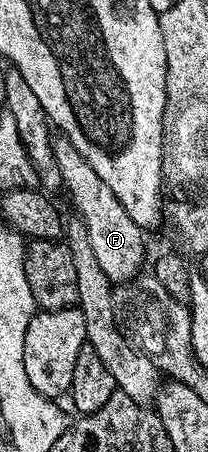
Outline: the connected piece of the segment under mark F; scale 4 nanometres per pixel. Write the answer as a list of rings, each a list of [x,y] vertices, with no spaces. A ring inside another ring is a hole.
[[[65,136],[56,137],[53,141],[53,152],[57,160],[57,168],[63,177],[65,190],[71,193],[71,202],[75,205],[74,213],[83,219],[89,244],[93,244],[93,252],[97,255],[97,264],[101,264],[101,272],[109,276],[112,284],[122,284],[140,277],[143,261],[147,258],[147,246],[143,243],[144,227],[138,226],[121,208],[121,200],[109,192],[109,184],[89,168],[89,160],[73,148],[73,144]]]

